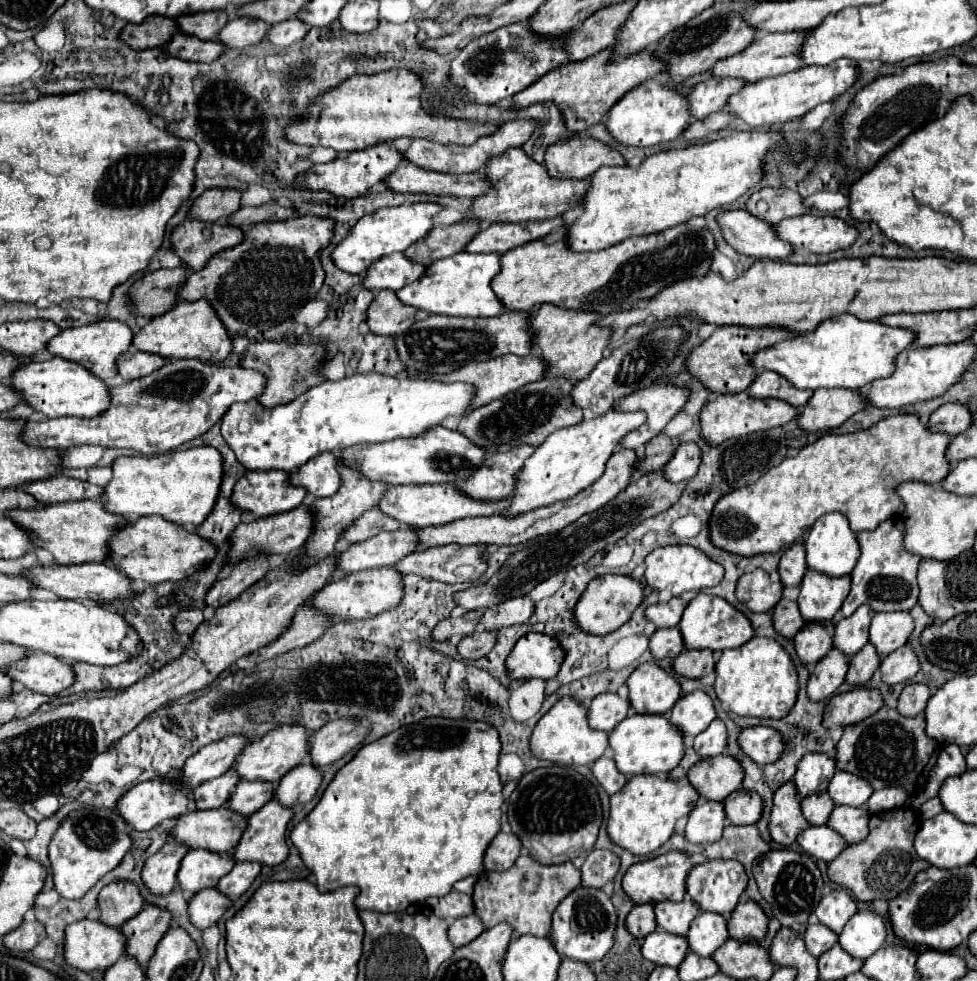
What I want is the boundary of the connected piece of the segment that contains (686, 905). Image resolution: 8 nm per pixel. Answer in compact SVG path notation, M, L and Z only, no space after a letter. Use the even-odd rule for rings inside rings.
M690 899L684 901L662 901L656 905L656 921L658 927L674 933L674 935L686 935L690 929L690 923L700 913L700 907Z

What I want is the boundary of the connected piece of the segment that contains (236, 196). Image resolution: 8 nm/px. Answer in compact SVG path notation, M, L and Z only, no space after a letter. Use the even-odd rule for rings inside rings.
M208 189L194 199L188 217L204 223L216 223L228 219L240 209L242 193L236 189Z

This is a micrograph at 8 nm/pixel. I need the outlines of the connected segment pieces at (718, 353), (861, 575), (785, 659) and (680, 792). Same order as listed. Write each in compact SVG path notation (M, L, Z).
M718 327L706 341L702 341L698 347L692 349L692 353L684 359L686 371L696 377L706 389L712 393L740 393L750 387L750 381L758 373L750 369L750 357L756 351L762 351L776 341L782 341L786 337L796 337L790 331L784 329L746 329L746 327Z
M896 517L896 519L884 521L874 531L862 531L856 535L862 555L860 555L860 559L852 571L852 589L850 589L850 595L846 597L846 601L840 609L842 617L850 617L864 603L870 605L874 611L910 611L918 603L920 589L918 589L918 581L916 581L916 571L918 571L922 557L904 549L904 531L906 531L904 521L900 517Z
M752 637L742 647L722 651L722 657L716 663L714 689L724 707L728 707L736 715L782 719L796 703L798 671L792 657L776 639Z
M634 775L622 791L610 797L608 835L616 845L634 855L654 853L672 837L676 821L688 817L698 799L700 793L690 783L680 785L674 779L660 779L656 775Z

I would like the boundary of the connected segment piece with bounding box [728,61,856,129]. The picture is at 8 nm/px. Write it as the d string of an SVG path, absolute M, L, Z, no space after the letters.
M834 61L834 65L822 67L802 67L798 71L786 73L782 77L772 77L756 83L746 83L738 93L728 99L728 111L740 117L752 129L770 127L776 123L788 123L804 113L812 111L816 105L832 101L842 95L856 81L856 63L852 61Z

